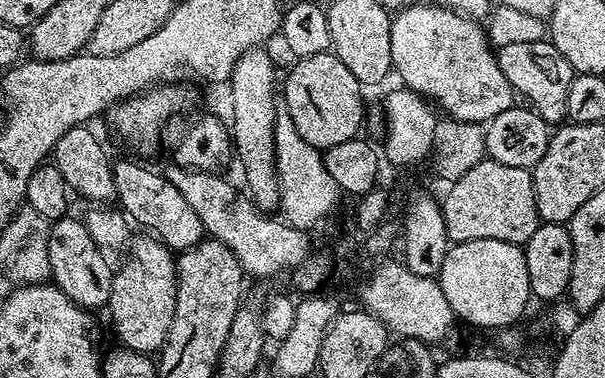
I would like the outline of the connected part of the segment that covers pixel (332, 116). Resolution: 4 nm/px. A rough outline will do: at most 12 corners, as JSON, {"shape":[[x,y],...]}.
{"shape":[[334,54],[298,59],[281,102],[320,152],[360,137],[363,83]]}

